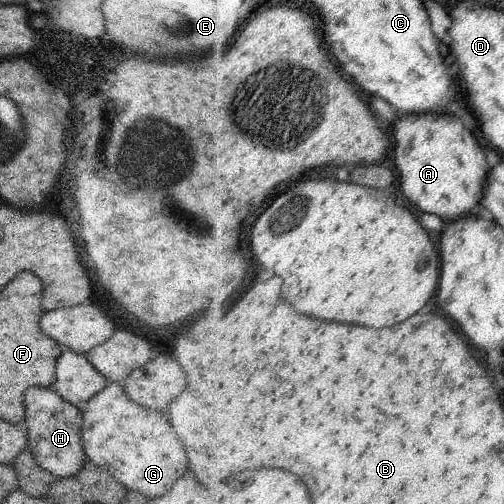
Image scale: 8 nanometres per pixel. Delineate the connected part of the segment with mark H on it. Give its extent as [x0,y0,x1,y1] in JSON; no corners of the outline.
[23,386,87,479]

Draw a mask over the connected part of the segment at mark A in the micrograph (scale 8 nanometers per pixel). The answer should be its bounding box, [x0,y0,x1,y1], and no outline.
[396,116,490,220]

